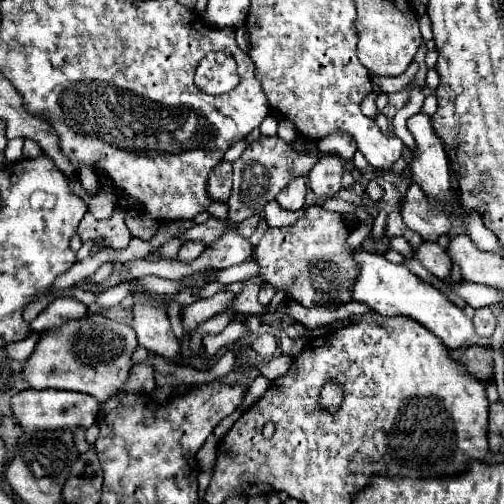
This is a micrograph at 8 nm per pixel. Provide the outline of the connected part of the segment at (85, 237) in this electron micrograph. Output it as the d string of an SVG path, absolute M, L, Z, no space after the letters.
M116 207L112 217L96 221L92 217L92 213L86 213L78 225L78 237L82 239L82 243L94 239L100 245L108 245L114 249L126 249L130 243L130 231L124 223L124 209Z

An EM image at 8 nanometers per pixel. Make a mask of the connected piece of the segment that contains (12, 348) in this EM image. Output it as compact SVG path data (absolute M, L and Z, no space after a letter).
M32 333L26 341L8 345L8 357L12 357L14 361L26 361L26 357L34 351L34 341L38 341L38 333Z

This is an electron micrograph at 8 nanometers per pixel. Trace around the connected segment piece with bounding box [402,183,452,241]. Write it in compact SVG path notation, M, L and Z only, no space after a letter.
M412 183L406 191L402 217L406 219L406 227L412 227L414 231L418 231L424 241L436 241L440 235L446 235L452 227L450 217L444 211L430 209L428 197L416 183Z

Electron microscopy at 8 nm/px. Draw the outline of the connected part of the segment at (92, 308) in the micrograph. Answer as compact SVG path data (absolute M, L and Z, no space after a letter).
M56 297L32 323L30 329L32 331L42 331L42 329L50 329L50 325L62 325L62 321L66 321L66 317L84 317L86 313L100 313L106 315L106 310L98 307L94 303L89 306L72 299L72 297Z

